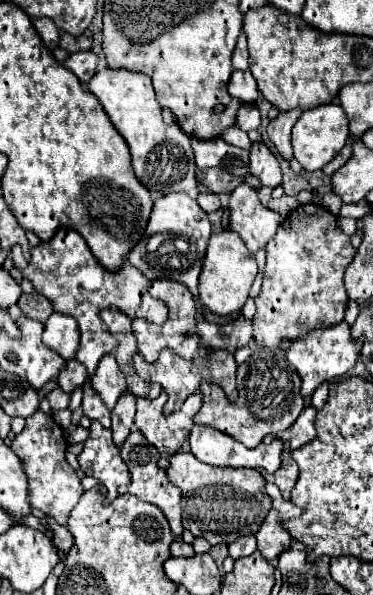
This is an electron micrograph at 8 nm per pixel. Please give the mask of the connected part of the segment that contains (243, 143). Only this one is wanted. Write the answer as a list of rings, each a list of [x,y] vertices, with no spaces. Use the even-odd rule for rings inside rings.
[[[238,127],[226,129],[220,138],[232,143],[232,145],[236,145],[236,147],[240,147],[240,149],[246,149],[246,151],[250,151],[250,147],[252,147],[252,141],[248,139],[248,135],[244,131],[240,131]]]

